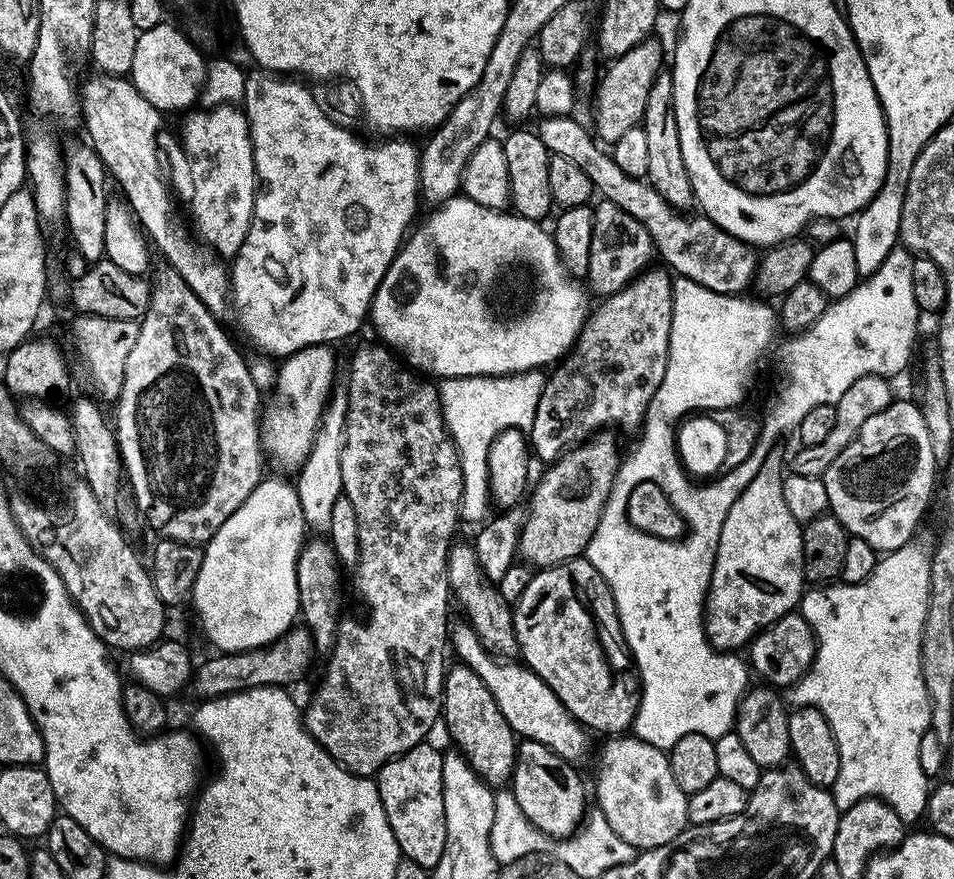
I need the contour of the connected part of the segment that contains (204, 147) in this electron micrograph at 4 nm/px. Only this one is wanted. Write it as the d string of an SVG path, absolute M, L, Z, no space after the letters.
M218 104L203 110L205 112L189 111L183 117L184 125L180 128L180 144L184 147L185 158L188 159L188 212L192 215L190 228L217 256L235 258L250 230L258 187L256 163L252 153L252 127L248 124L243 107L235 104Z

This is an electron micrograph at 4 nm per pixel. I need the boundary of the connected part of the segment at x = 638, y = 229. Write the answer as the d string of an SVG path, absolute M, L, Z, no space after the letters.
M601 199L599 203L600 205L592 208L594 222L590 230L590 258L586 281L589 284L587 287L592 287L597 292L597 297L603 298L613 296L645 271L653 263L654 249L646 226L638 222L638 218L626 214L626 210L614 206L614 202L609 200Z

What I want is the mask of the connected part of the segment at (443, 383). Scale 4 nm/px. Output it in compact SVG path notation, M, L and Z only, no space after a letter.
M540 370L513 372L510 376L453 376L439 381L440 409L448 435L456 444L462 466L460 514L465 521L489 519L488 451L499 432L507 428L531 429L538 398L542 398L545 373Z

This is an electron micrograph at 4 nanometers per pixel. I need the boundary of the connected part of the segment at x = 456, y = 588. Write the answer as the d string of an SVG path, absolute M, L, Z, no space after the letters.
M453 543L448 552L448 586L451 595L460 604L464 604L467 623L472 625L474 634L482 642L482 646L497 658L512 658L520 651L520 643L512 621L513 605L507 604L502 598L499 587L489 580L488 575L476 557L475 547L471 543Z

